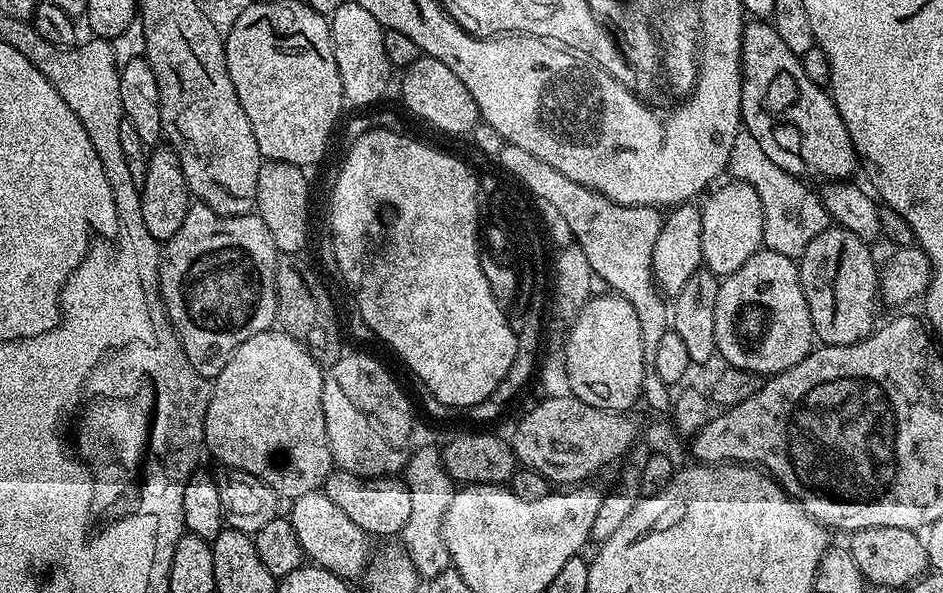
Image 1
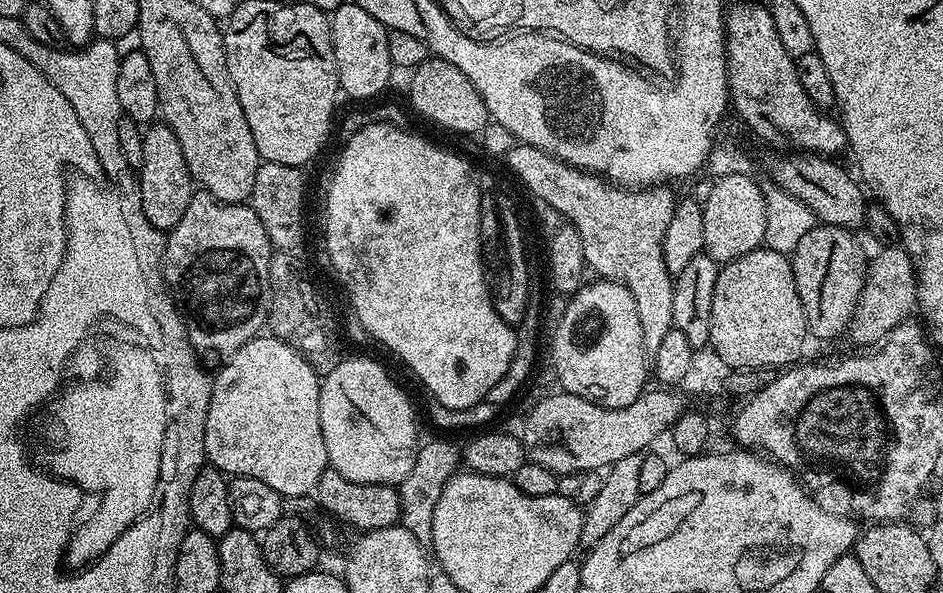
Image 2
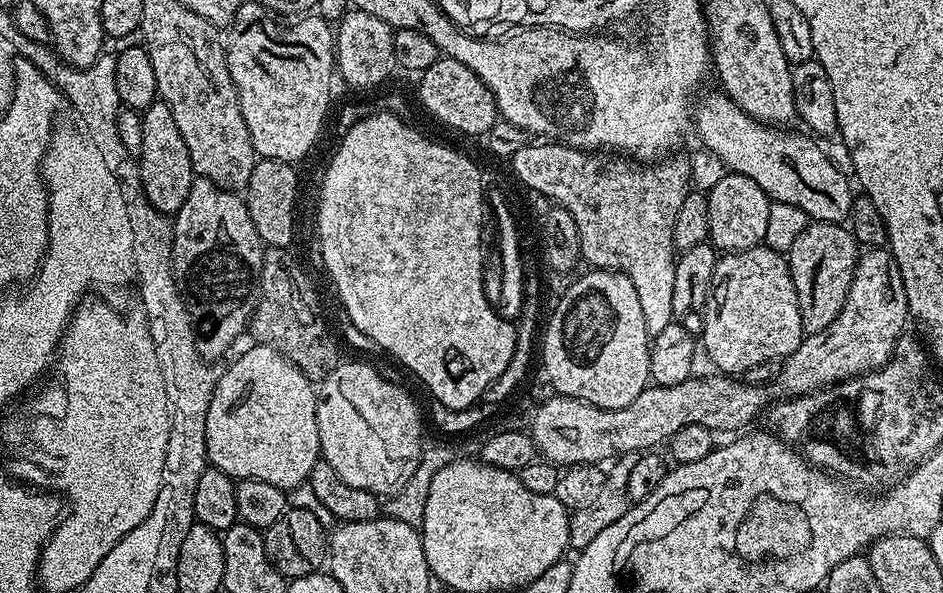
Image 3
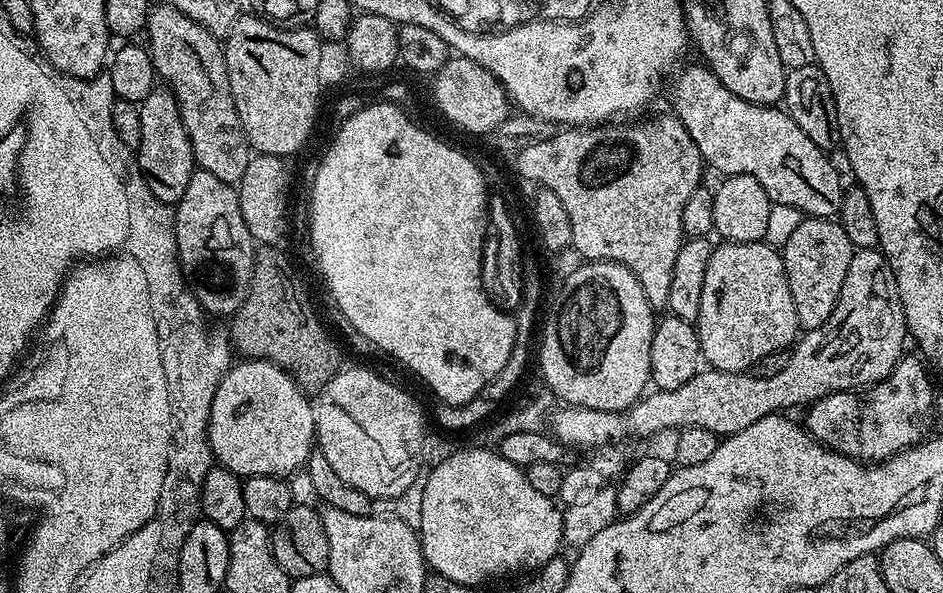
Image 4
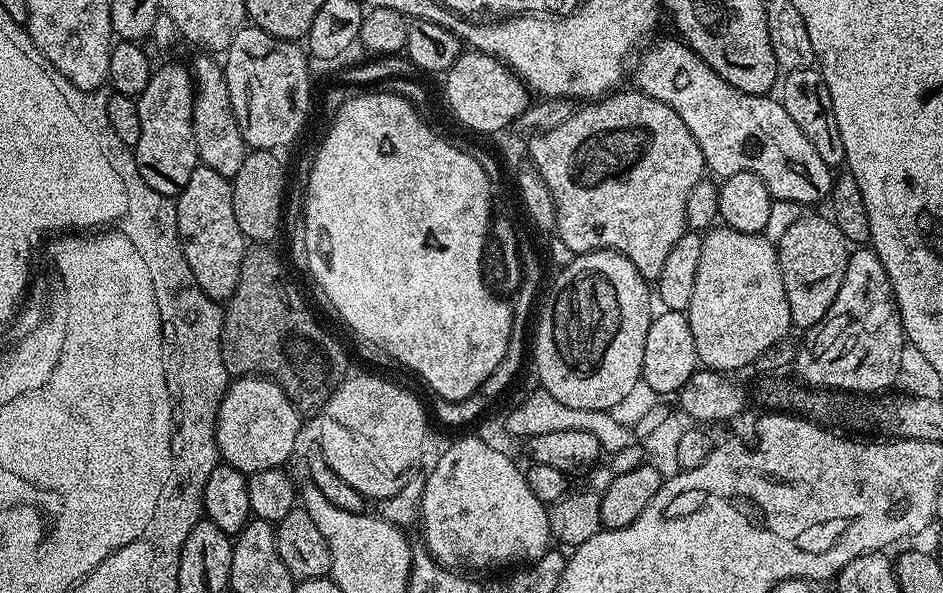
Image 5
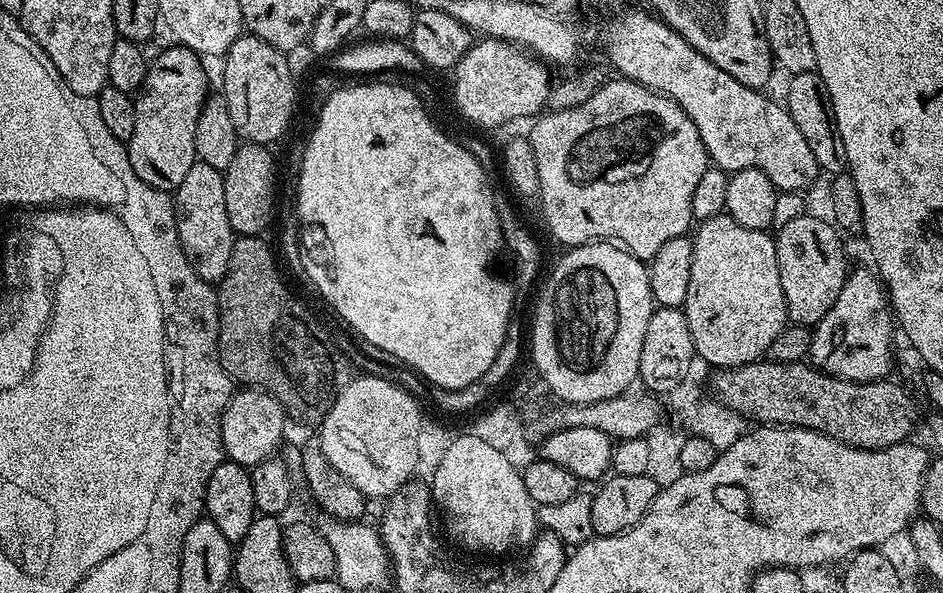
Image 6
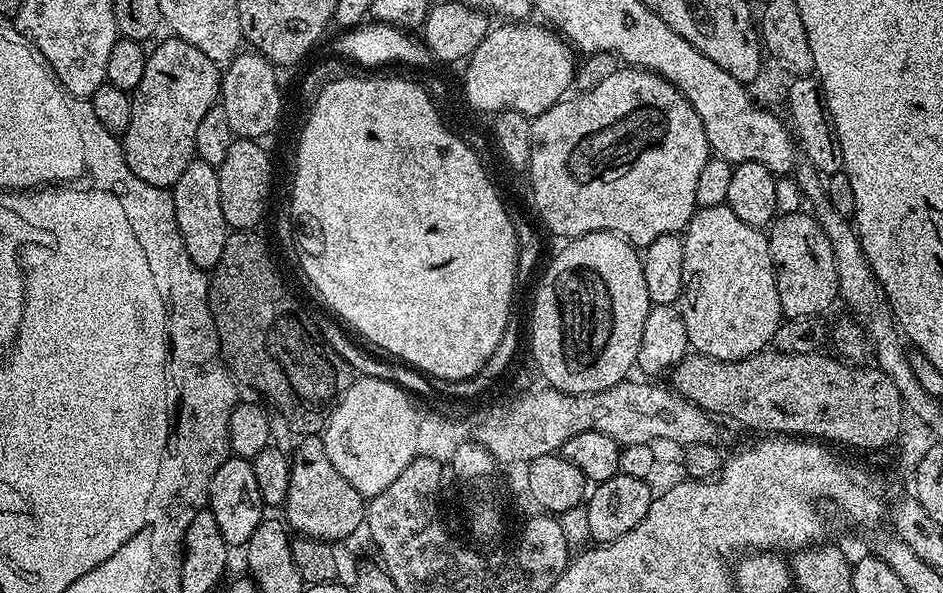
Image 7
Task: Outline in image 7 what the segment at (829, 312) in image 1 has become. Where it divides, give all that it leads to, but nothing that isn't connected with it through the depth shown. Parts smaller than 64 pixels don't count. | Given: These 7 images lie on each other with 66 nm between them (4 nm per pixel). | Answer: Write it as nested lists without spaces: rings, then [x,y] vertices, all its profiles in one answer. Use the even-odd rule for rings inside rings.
[[[807,211],[791,212],[785,216],[777,215],[776,219],[770,225],[770,231],[767,233],[768,249],[772,255],[772,267],[776,269],[776,285],[778,286],[778,298],[780,299],[780,311],[789,320],[798,318],[799,316],[820,316],[831,306],[837,303],[840,287],[838,286],[838,270],[834,266],[834,246],[830,246],[830,238],[826,238],[826,230],[822,230],[822,226],[816,221],[815,215],[806,214]]]

